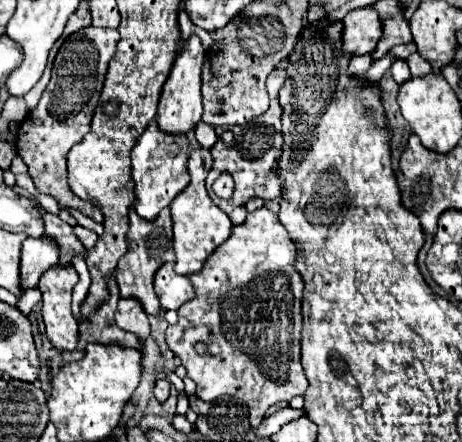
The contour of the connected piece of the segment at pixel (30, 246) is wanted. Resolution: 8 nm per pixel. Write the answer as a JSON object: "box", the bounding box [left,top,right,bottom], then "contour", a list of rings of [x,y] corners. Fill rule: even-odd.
{"box":[20,238,58,294],"contour":[[[26,238],[22,244],[22,256],[20,256],[22,294],[30,288],[36,288],[42,272],[56,266],[56,262],[58,262],[58,248],[54,244],[42,242],[40,238]]]}

